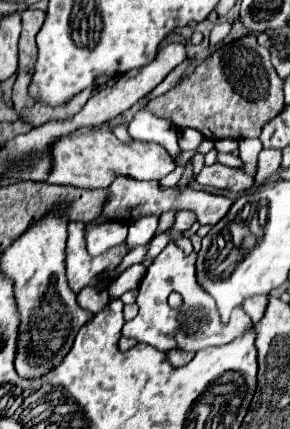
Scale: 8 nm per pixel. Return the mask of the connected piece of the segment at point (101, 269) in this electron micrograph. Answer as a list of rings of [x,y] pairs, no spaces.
[[[69,222],[69,238],[67,238],[67,280],[73,292],[79,292],[83,286],[97,284],[103,276],[111,278],[113,268],[125,256],[125,246],[119,244],[109,252],[91,258],[85,250],[83,240],[83,222]]]

